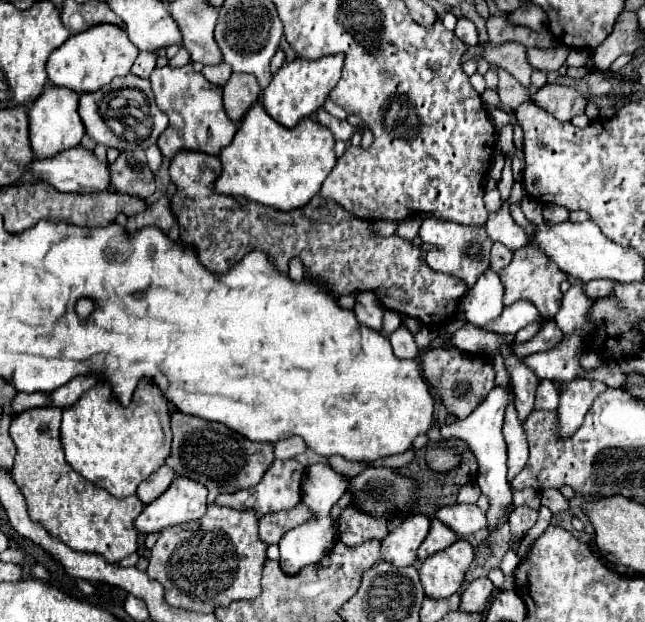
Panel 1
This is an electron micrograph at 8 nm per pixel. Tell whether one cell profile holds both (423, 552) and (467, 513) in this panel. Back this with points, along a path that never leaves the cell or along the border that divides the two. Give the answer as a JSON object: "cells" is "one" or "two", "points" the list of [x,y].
{"cells":"two","points":[[434,518],[441,520],[441,523],[447,524],[450,528],[453,528],[454,532],[456,532],[456,534],[458,534],[459,537]]}

